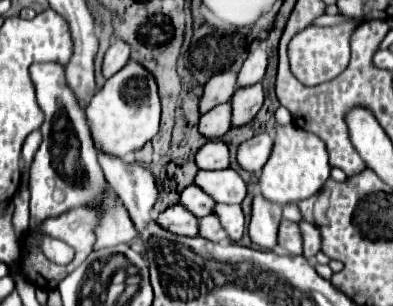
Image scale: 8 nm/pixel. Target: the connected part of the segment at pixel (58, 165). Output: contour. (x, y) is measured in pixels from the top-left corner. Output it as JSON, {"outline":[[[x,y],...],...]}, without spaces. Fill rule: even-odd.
{"outline":[[[34,63],[30,67],[30,77],[36,87],[36,99],[40,109],[44,111],[44,123],[40,127],[42,131],[42,145],[34,155],[32,167],[30,167],[30,215],[32,225],[30,229],[36,231],[38,225],[48,217],[58,217],[75,207],[82,205],[93,206],[100,209],[100,222],[96,227],[96,243],[94,251],[106,247],[114,247],[121,243],[128,243],[134,239],[134,224],[130,219],[126,207],[122,201],[114,195],[114,191],[108,187],[104,173],[98,165],[96,149],[86,125],[84,109],[80,107],[80,101],[72,93],[72,89],[66,83],[64,77],[64,65],[62,63]],[[78,177],[78,181],[72,185],[68,179]]]}

